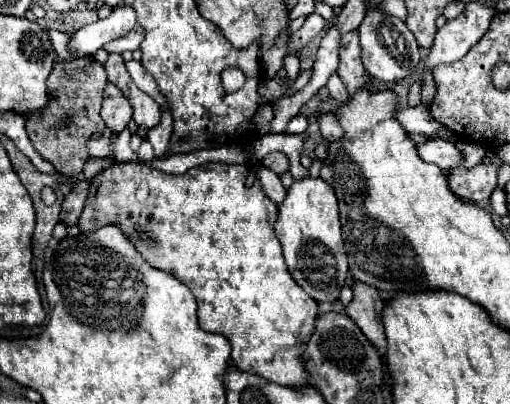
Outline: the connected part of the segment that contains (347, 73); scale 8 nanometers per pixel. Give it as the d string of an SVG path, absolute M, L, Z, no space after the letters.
M347 33L341 39L341 63L337 69L337 75L343 79L347 85L347 93L353 95L361 87L367 87L371 77L365 71L361 63L361 45L359 45L359 35L357 33Z

